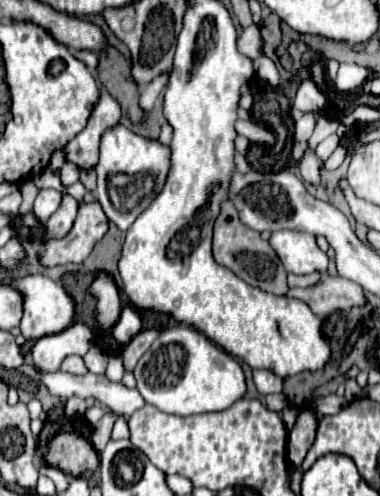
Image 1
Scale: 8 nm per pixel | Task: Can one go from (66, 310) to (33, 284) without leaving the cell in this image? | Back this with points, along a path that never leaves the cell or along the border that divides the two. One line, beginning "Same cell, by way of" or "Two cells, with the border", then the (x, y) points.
Same cell, by way of (54, 291)

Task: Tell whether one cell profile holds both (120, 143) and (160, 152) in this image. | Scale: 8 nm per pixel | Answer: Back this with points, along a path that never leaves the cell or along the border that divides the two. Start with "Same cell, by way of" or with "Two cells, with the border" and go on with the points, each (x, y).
Same cell, by way of (154, 157)

